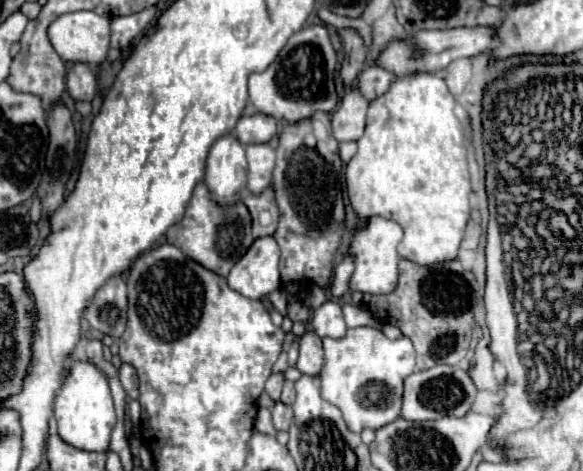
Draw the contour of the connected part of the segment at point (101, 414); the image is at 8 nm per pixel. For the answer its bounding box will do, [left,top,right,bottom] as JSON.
[54,361,116,451]

